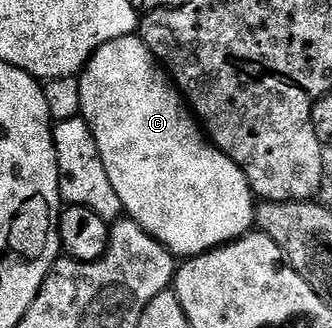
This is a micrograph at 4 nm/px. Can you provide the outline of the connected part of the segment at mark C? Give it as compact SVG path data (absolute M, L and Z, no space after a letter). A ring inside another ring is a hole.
M134 34L115 38L107 42L91 57L89 63L85 65L85 71L79 76L81 85L79 86L79 98L81 99L81 116L87 126L90 127L91 134L94 135L95 143L99 148L99 155L103 160L103 167L107 170L107 177L111 180L111 185L115 192L119 194L119 201L124 208L124 215L135 221L147 234L151 234L163 247L172 252L174 257L188 258L198 256L204 252L209 252L213 248L219 248L223 244L230 244L232 240L238 240L250 231L255 224L255 197L243 170L227 158L227 154L219 151L210 141L208 135L203 131L198 119L193 115L190 107L185 102L184 96L177 90L176 84L167 75L164 68L157 63L151 54L151 50L141 40L140 35Z

